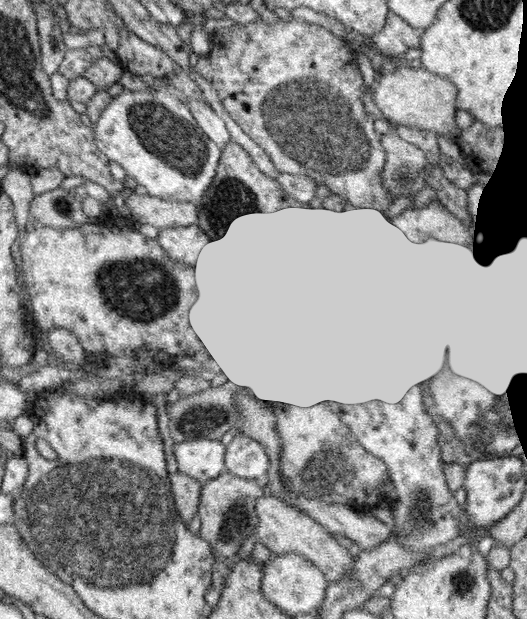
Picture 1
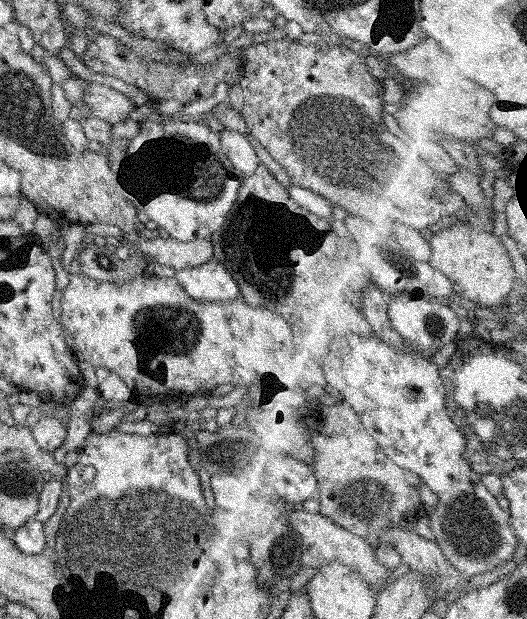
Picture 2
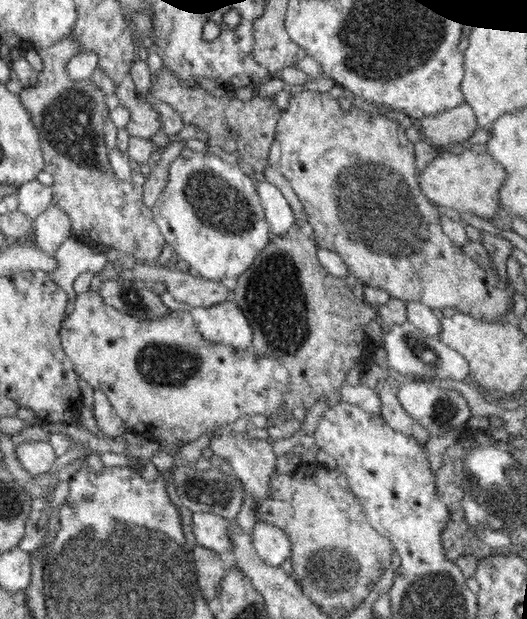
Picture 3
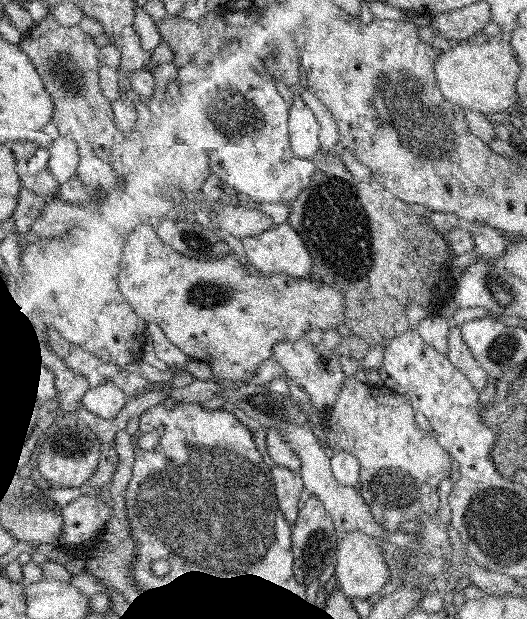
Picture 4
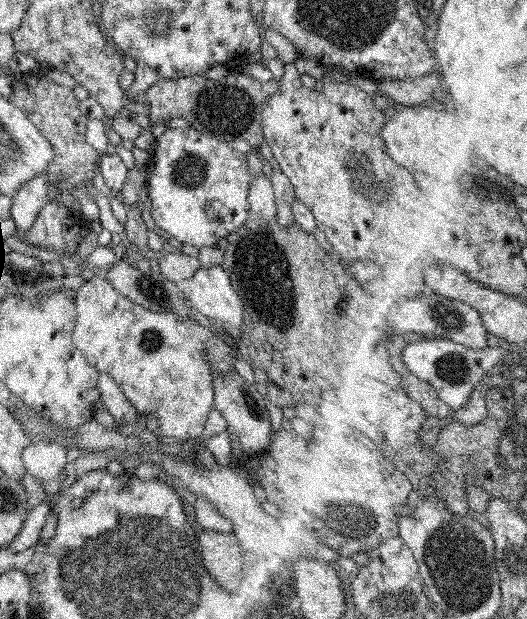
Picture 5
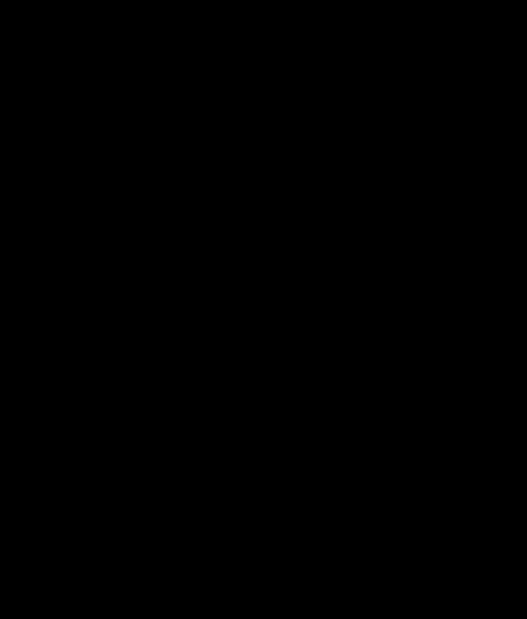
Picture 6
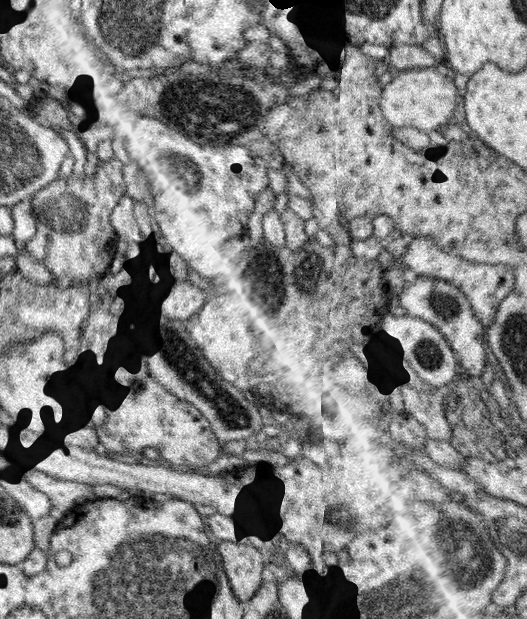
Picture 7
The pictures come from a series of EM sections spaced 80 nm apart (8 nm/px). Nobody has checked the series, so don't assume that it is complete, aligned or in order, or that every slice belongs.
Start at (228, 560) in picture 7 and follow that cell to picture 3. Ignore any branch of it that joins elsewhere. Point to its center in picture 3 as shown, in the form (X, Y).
(210, 568)

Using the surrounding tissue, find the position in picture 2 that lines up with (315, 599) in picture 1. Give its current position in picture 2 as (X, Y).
(370, 616)

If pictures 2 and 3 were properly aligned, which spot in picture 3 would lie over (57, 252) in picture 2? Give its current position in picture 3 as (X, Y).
(72, 274)

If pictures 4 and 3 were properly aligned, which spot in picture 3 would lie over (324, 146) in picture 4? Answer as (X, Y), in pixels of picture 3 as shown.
(296, 237)

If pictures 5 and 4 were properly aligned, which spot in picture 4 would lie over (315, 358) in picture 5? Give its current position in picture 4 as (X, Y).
(389, 307)

